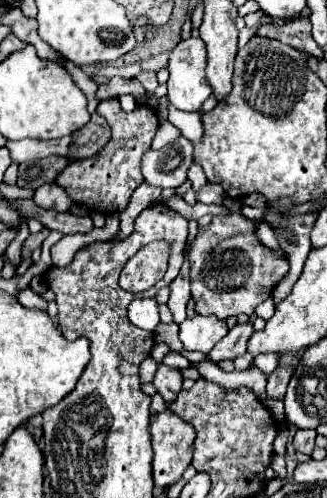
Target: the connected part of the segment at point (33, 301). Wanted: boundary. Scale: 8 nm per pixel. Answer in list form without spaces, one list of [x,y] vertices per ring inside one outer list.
[[[25,288],[23,290],[23,306],[25,308],[39,308],[39,310],[47,310],[47,302],[35,294],[31,288]]]

